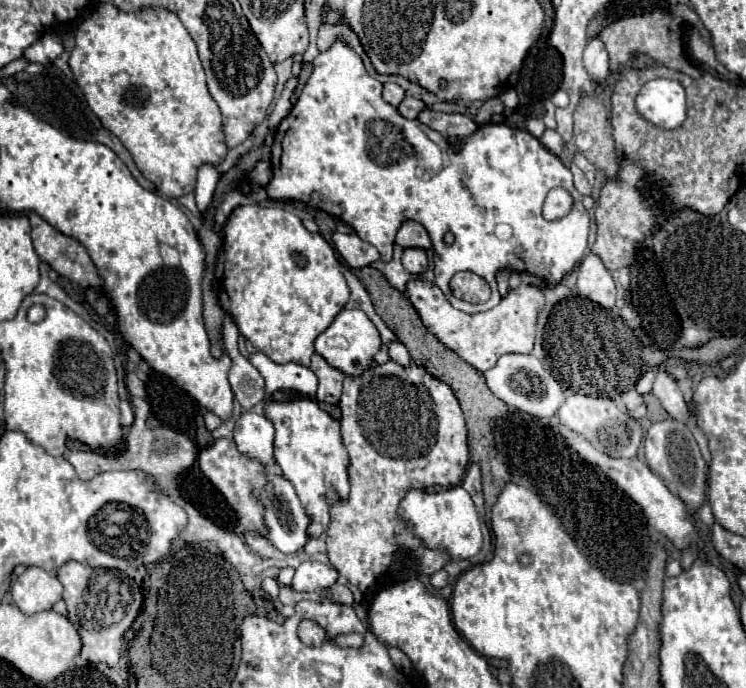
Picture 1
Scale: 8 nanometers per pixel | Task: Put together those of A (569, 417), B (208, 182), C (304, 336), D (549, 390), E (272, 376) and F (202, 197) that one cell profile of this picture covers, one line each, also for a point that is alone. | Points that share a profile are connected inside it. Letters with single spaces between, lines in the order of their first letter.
A
B F
C
D
E

